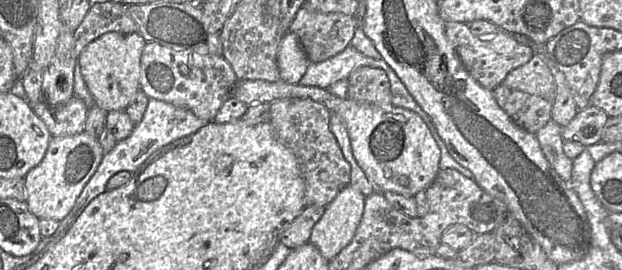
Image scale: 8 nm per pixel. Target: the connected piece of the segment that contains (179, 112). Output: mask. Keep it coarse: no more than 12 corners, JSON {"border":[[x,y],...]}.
{"border":[[149,98],[140,123],[116,142],[58,229],[67,232],[120,171],[207,123]]}

